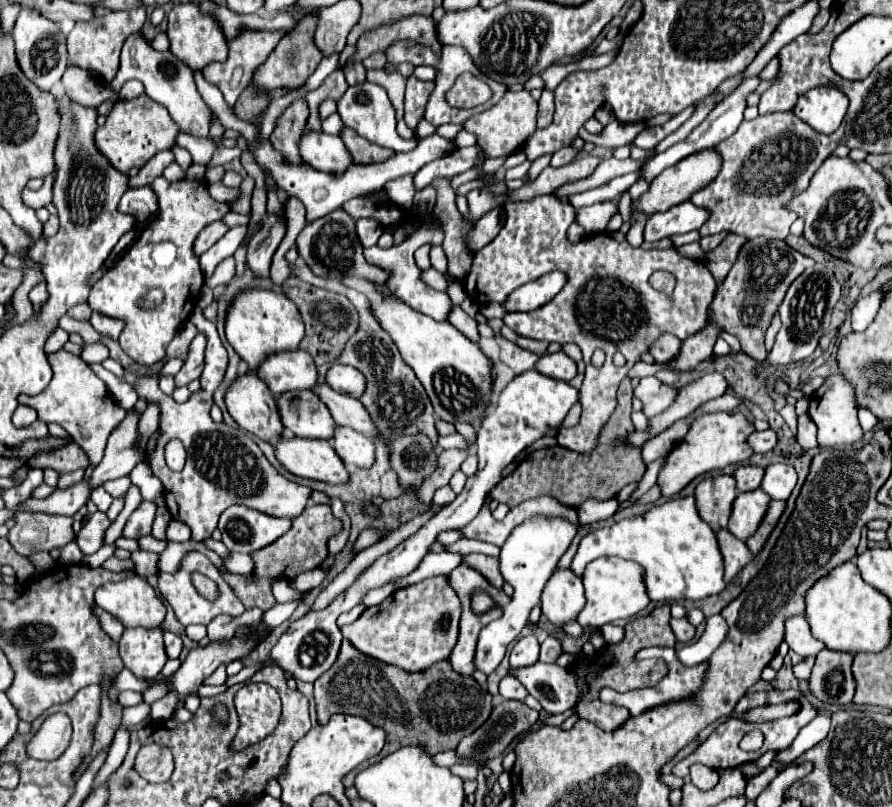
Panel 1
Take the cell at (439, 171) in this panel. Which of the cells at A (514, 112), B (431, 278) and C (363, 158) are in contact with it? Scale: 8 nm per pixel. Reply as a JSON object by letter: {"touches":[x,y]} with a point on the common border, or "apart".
{"A":{"touches":[481,149]},"B":"apart","C":"apart"}

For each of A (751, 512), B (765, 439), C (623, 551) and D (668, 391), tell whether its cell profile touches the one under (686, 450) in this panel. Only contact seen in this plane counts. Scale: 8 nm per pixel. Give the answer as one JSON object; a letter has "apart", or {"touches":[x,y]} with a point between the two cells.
{"A":"apart","B":{"touches":[748,443]},"C":{"touches":[670,497]},"D":"apart"}

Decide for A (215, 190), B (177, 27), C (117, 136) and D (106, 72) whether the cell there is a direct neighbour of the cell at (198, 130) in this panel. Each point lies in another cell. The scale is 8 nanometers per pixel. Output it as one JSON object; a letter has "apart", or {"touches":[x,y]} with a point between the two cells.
{"A":"apart","B":{"touches":[180,61]},"C":{"touches":[164,108]},"D":{"touches":[120,54]}}

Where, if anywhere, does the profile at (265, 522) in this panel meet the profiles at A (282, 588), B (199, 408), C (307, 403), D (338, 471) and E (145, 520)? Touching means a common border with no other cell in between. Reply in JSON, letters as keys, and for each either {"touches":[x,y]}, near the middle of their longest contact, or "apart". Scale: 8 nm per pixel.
{"A":"apart","B":{"touches":[252,508]},"C":"apart","D":"apart","E":"apart"}

